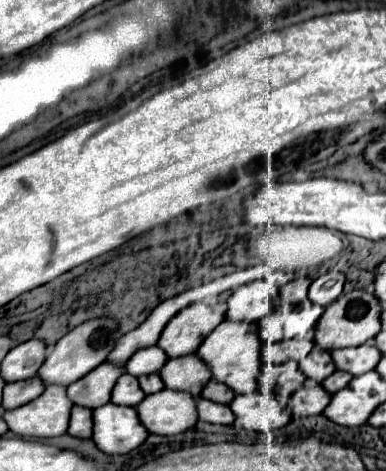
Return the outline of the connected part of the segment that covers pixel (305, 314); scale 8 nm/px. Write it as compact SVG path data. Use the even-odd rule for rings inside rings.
M304 299L302 303L298 303L298 337L312 333L322 313L324 309L320 305L314 305L310 299Z

